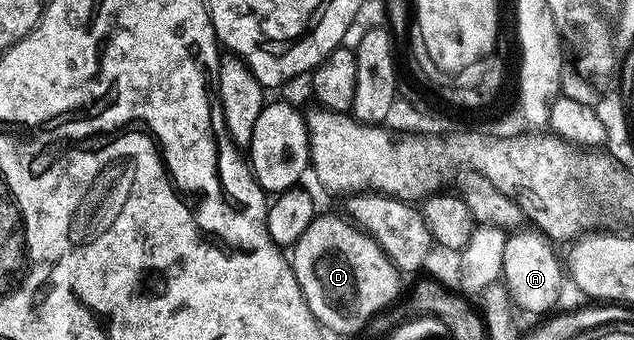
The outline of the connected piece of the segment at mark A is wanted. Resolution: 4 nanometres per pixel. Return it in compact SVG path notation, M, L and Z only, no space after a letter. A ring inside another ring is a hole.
M516 229L507 236L505 252L502 256L503 282L509 294L525 312L544 311L548 313L560 299L560 271L562 275L562 259L556 256L553 240L539 229Z

